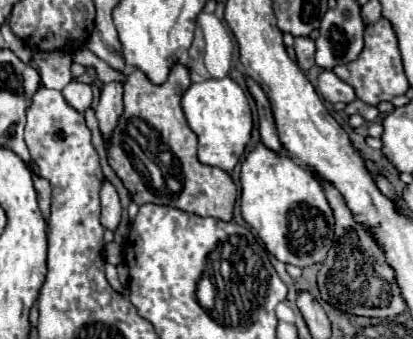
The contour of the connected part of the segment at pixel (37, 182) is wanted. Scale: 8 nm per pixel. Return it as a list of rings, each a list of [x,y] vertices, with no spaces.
[[[32,171],[32,179],[34,179],[34,187],[38,191],[40,211],[48,219],[48,213],[50,213],[50,183],[44,177],[40,177],[38,173],[34,173],[34,171]]]

